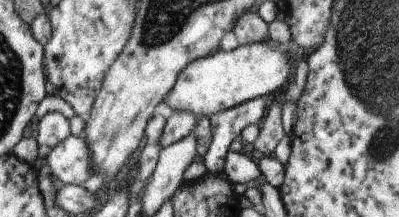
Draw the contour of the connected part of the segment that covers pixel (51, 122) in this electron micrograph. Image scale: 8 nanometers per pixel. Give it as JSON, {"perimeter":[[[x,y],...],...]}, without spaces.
{"perimeter":[[[50,112],[45,113],[45,115],[38,119],[35,129],[37,131],[37,137],[35,139],[37,142],[37,156],[34,162],[31,163],[31,167],[37,177],[41,159],[59,141],[63,141],[63,139],[70,135],[70,123],[61,113]]]}

